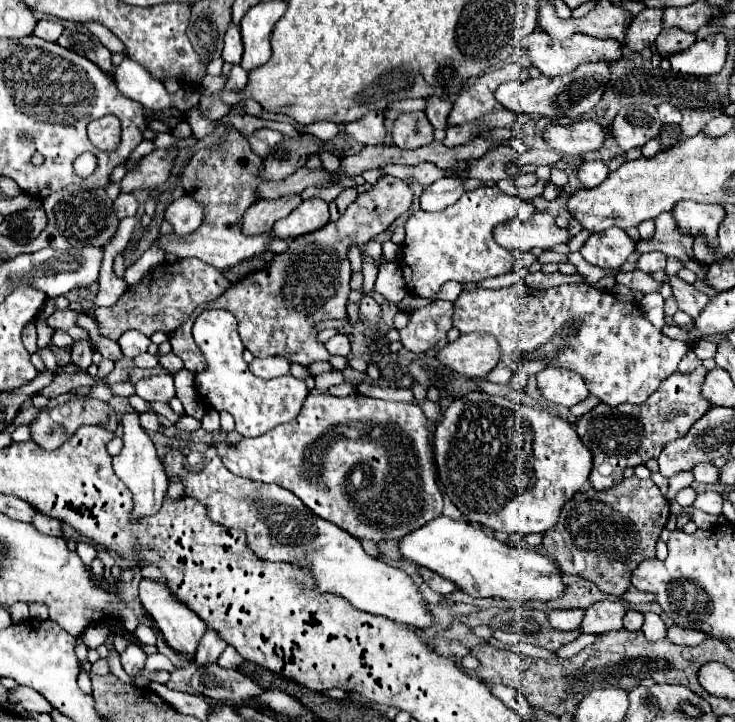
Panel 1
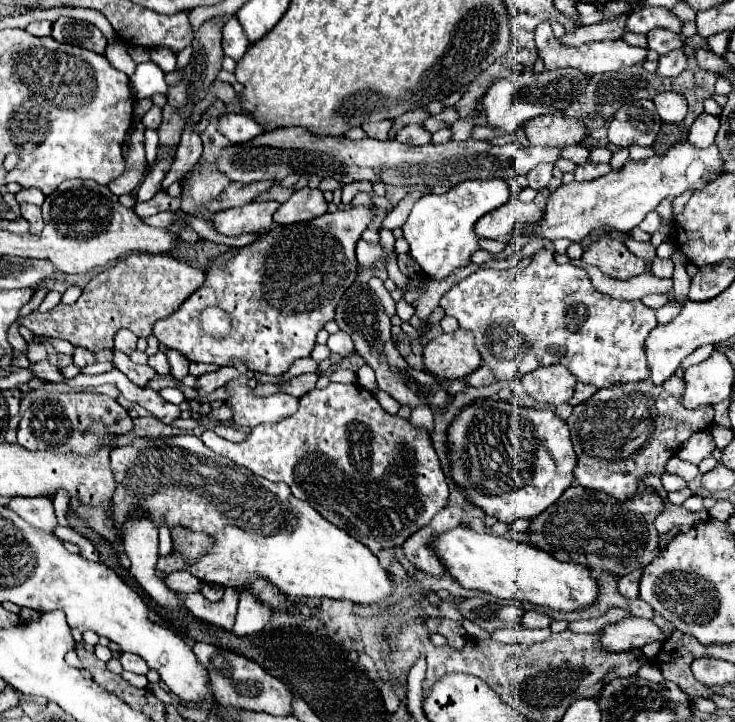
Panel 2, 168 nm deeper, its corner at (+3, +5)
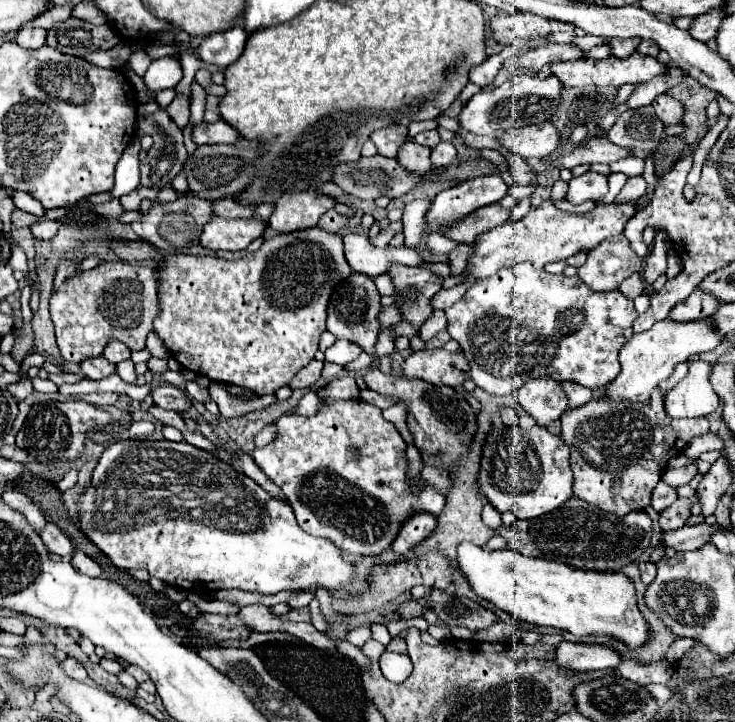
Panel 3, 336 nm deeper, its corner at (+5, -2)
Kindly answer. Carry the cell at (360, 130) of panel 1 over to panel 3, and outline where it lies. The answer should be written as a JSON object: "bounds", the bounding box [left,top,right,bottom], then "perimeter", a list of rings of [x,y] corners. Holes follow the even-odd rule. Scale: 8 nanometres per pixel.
{"bounds":[371,125,409,157],"perimeter":[[[391,125],[385,129],[377,129],[371,133],[371,141],[377,145],[379,155],[383,157],[397,157],[399,147],[409,141],[409,129],[403,125]]]}

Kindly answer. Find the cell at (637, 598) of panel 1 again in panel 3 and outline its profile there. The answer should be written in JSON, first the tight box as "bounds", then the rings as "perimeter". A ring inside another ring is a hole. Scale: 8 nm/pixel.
{"bounds":[639,561,657,585],"perimeter":[[[651,561],[641,563],[639,569],[641,569],[641,581],[643,581],[645,585],[649,585],[649,583],[655,579],[655,575],[657,575],[657,567],[655,567]]]}

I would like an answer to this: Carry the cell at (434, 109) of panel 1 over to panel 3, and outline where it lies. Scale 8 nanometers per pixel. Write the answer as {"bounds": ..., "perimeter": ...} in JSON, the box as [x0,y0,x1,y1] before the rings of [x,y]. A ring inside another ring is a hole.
{"bounds":[413,131,439,149],"perimeter":[[[423,131],[423,133],[415,135],[413,141],[419,143],[419,145],[425,145],[425,147],[431,147],[433,149],[439,143],[439,135],[437,135],[437,131]]]}

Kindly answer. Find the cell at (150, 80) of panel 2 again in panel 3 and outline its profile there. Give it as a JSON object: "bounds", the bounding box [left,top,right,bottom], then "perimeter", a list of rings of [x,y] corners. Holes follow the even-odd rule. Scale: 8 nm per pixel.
{"bounds":[143,57,183,93],"perimeter":[[[159,57],[149,65],[143,81],[149,91],[157,93],[161,89],[175,87],[181,81],[181,77],[183,77],[183,67],[177,57]]]}

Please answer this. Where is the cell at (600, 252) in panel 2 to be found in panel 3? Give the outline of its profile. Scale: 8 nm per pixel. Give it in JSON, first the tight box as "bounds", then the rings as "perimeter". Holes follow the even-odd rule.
{"bounds":[577,235,643,291],"perimeter":[[[617,235],[591,249],[587,263],[577,269],[577,275],[595,291],[611,291],[617,289],[625,277],[637,273],[641,265],[643,259],[629,247],[627,237]]]}

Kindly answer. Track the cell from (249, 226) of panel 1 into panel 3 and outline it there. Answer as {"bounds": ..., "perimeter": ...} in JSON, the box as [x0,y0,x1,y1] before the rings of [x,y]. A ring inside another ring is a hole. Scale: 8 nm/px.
{"bounds":[199,217,265,251],"perimeter":[[[213,217],[201,233],[199,245],[209,251],[243,251],[247,245],[261,237],[265,225],[251,217],[251,219],[223,219]]]}

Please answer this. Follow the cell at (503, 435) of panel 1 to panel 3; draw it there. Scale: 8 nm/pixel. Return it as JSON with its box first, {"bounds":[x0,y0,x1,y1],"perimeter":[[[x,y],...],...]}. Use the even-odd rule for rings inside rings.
{"bounds":[481,425,573,519],"perimeter":[[[537,425],[529,431],[517,427],[495,427],[483,447],[483,457],[481,457],[481,493],[483,497],[499,511],[513,511],[517,519],[533,519],[539,515],[545,515],[559,505],[563,505],[571,495],[573,495],[573,471],[569,467],[569,449],[563,443],[561,437],[551,435],[547,429],[539,429]]]}

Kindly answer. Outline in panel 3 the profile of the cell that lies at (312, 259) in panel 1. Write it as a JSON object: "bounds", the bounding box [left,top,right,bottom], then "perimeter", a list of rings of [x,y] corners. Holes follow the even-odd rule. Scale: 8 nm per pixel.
{"bounds":[155,227,351,395],"perimeter":[[[319,227],[303,229],[299,233],[287,233],[287,235],[277,235],[273,239],[265,239],[261,249],[255,253],[249,253],[241,259],[219,259],[219,257],[193,257],[193,255],[167,255],[163,261],[163,267],[159,271],[159,315],[155,319],[155,331],[159,333],[161,341],[165,347],[171,351],[171,355],[189,371],[195,371],[197,375],[205,375],[211,381],[219,381],[225,385],[239,385],[245,389],[251,389],[257,395],[271,395],[279,387],[287,385],[301,367],[305,367],[317,347],[319,347],[319,337],[325,331],[325,317],[327,317],[327,301],[331,295],[331,289],[341,281],[341,277],[349,277],[351,267],[347,265],[343,257],[343,241],[339,233],[327,233],[321,231]]]}

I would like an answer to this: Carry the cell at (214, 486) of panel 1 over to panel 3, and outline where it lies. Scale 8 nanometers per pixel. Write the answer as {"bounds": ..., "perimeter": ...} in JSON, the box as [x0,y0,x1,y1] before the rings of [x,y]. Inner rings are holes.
{"bounds":[77,439,353,597],"perimeter":[[[121,439],[115,441],[113,445],[109,445],[95,471],[91,477],[91,485],[85,489],[85,493],[79,495],[77,501],[79,507],[79,529],[81,533],[85,533],[111,561],[113,565],[117,565],[119,569],[147,569],[153,577],[165,581],[167,585],[173,587],[183,587],[187,591],[195,591],[203,597],[213,595],[219,589],[245,589],[245,591],[259,591],[259,593],[279,593],[283,589],[293,589],[293,591],[315,591],[315,587],[325,587],[329,591],[337,591],[337,589],[345,589],[349,585],[349,579],[353,577],[353,565],[349,561],[345,561],[339,553],[339,549],[335,545],[331,545],[331,541],[323,539],[323,537],[313,537],[309,533],[305,533],[303,529],[299,529],[293,509],[285,503],[281,503],[279,499],[271,497],[269,493],[265,493],[253,479],[245,477],[243,473],[233,471],[233,467],[225,461],[219,461],[217,457],[213,457],[211,453],[197,449],[185,441],[181,443],[171,443],[171,441],[153,441],[153,439]]]}

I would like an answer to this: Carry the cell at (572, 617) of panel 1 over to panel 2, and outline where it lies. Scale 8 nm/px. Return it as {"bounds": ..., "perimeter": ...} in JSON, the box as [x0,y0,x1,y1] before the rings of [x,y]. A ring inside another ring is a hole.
{"bounds":[523,610,553,628],"perimeter":[[[529,610],[523,614],[523,626],[525,628],[547,628],[553,622],[551,616],[537,612],[537,610]]]}

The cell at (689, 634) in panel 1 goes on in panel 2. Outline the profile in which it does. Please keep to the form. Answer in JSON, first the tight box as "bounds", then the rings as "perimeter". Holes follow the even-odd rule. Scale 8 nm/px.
{"bounds":[601,618,665,652],"perimeter":[[[627,618],[615,626],[603,628],[601,648],[607,652],[621,652],[643,648],[649,642],[663,642],[665,632],[653,622],[645,618]]]}

